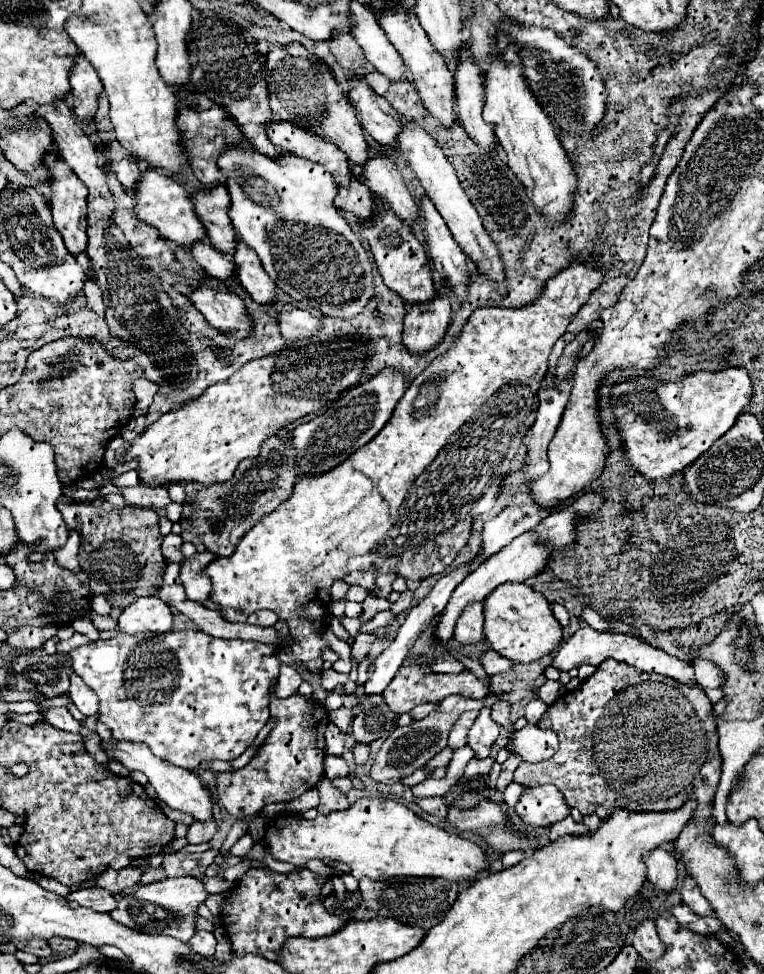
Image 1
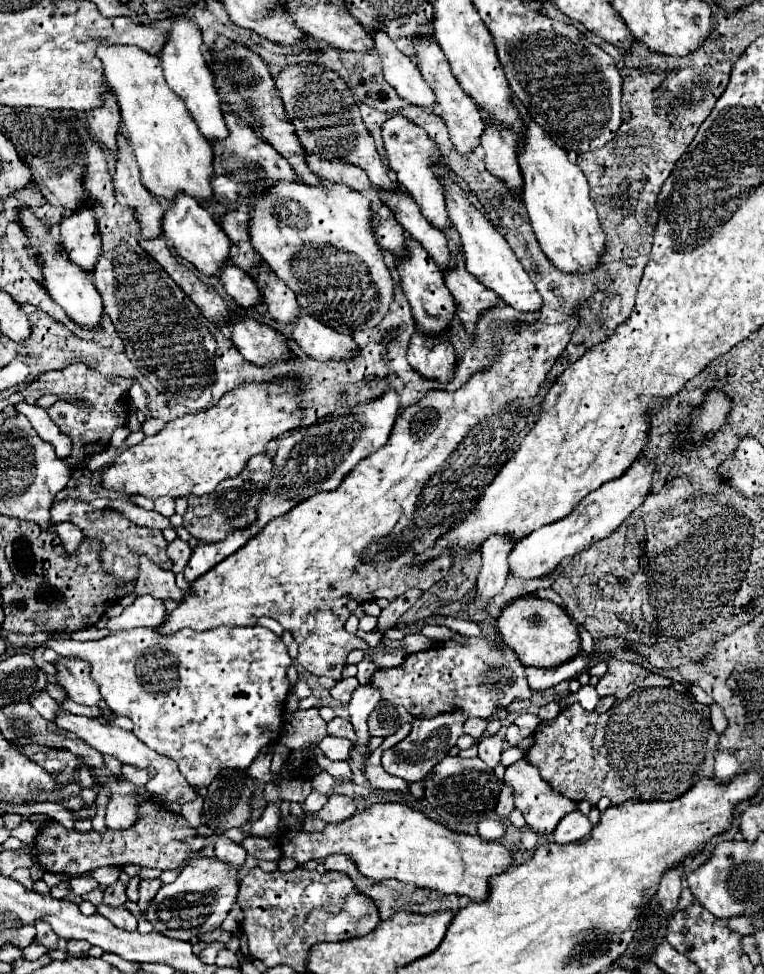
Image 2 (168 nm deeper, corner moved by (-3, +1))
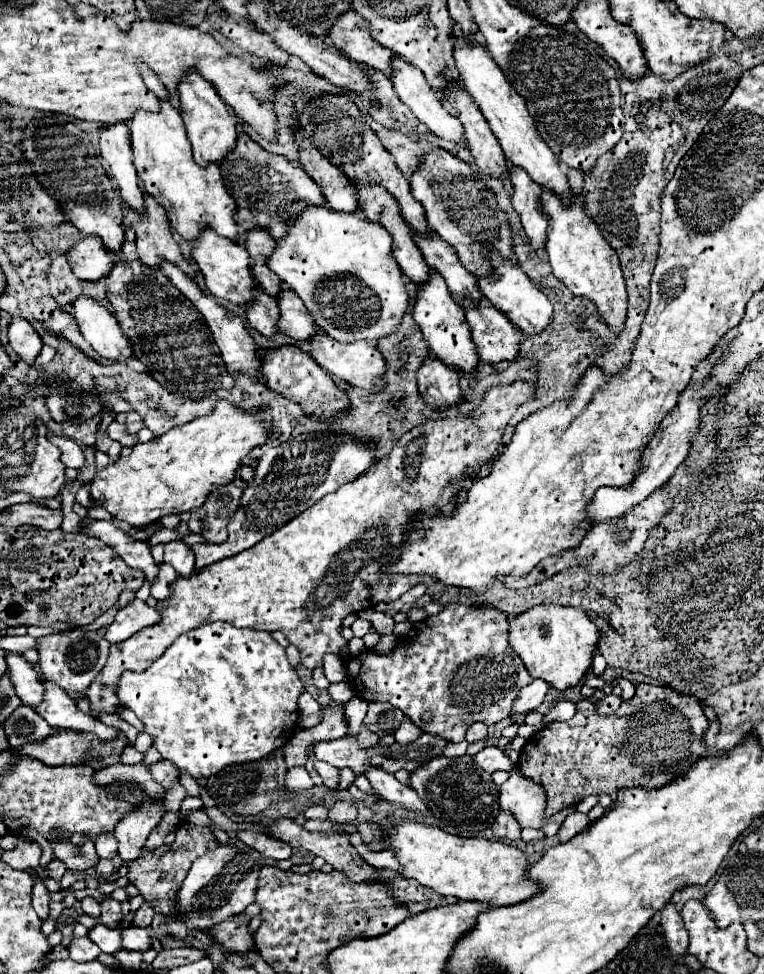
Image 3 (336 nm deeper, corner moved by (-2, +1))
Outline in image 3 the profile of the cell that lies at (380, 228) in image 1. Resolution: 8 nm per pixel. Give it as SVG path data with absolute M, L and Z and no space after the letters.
M431 271L429 281L425 285L419 285L419 289L417 289L417 303L415 303L413 317L415 317L417 325L421 327L423 337L429 343L429 349L441 363L455 367L465 377L473 377L477 373L479 355L477 355L477 347L475 347L473 339L471 339L471 329L465 321L465 309L453 301L453 297L449 295L449 291L445 287L445 281L435 271Z

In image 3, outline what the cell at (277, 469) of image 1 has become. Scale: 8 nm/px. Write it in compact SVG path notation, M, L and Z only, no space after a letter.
M239 467L233 483L227 483L221 491L213 491L209 499L205 501L205 507L199 507L197 513L205 523L203 537L209 543L223 543L227 539L227 523L229 515L237 511L237 503L241 499L241 491L247 487L247 483L253 481L253 467Z

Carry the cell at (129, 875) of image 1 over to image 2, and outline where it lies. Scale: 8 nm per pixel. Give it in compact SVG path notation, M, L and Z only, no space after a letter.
M116 881L114 885L106 887L104 903L112 905L112 907L118 907L118 905L124 905L124 901L126 901L126 885L122 881Z

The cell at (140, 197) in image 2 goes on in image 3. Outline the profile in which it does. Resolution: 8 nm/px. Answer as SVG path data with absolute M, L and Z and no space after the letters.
M145 195L145 203L149 207L149 219L137 219L137 215L129 211L129 207L125 207L123 217L123 223L131 227L137 235L135 241L141 263L157 269L161 267L161 261L169 261L177 265L183 273L187 273L191 279L195 279L195 269L185 261L179 245L173 241L165 211L157 207L157 201L153 201L149 195Z

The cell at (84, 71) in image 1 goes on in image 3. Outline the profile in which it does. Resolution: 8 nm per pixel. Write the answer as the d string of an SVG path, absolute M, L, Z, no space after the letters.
M117 123L101 131L101 155L109 163L111 175L119 185L121 199L139 215L145 215L143 193L137 183L137 173L131 161L131 143L127 135L127 125Z

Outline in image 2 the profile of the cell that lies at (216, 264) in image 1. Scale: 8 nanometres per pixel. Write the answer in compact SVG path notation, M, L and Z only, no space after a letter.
M224 265L220 271L220 281L226 289L226 293L240 305L240 307L252 307L260 303L260 291L254 283L254 279L242 271L236 265Z

